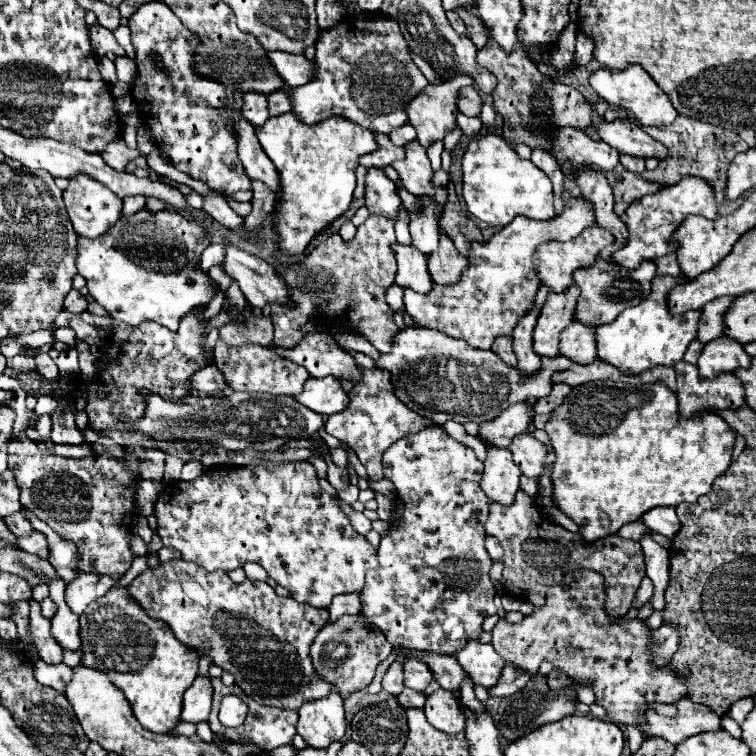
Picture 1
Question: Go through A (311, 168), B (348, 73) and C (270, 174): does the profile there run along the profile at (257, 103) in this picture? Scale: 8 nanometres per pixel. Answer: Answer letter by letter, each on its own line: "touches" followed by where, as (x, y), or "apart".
A: touches (263, 124)
B: apart
C: touches (248, 121)

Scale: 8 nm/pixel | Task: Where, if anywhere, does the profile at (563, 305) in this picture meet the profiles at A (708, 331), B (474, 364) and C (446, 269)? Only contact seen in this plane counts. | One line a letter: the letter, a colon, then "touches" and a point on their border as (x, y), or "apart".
A: apart
B: touches (549, 356)
C: apart

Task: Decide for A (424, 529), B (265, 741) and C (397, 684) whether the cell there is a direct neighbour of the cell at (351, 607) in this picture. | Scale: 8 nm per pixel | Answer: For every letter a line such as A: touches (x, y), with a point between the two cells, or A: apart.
A: touches (360, 602)
B: apart
C: apart

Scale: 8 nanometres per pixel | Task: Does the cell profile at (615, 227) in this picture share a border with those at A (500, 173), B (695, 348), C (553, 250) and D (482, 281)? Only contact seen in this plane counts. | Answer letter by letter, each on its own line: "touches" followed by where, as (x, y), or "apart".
A: apart
B: apart
C: touches (606, 229)
D: touches (592, 206)

